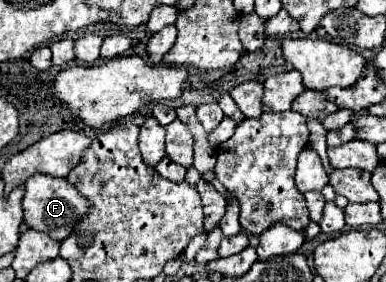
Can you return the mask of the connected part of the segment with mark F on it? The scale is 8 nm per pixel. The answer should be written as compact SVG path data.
M36 174L36 176L28 178L28 182L24 184L24 192L26 192L22 198L24 224L28 224L30 228L34 228L38 232L50 234L50 238L54 238L58 242L62 242L72 232L76 222L86 214L84 210L88 210L88 202L64 178L54 178L48 174Z

